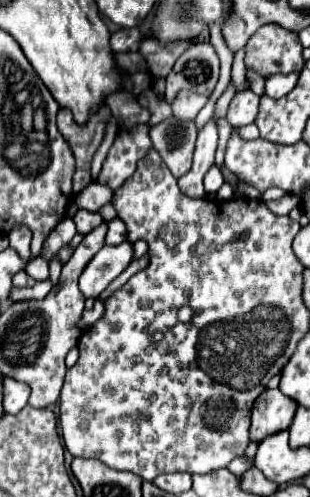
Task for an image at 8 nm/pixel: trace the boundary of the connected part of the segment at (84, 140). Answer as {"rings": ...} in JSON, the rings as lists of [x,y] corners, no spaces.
{"rings":[[[101,107],[95,115],[91,115],[89,123],[83,127],[79,127],[73,121],[71,111],[67,109],[61,109],[57,115],[57,127],[75,155],[73,195],[83,191],[91,183],[91,161],[105,137],[105,125],[109,123],[109,119],[111,119],[109,107]]]}

